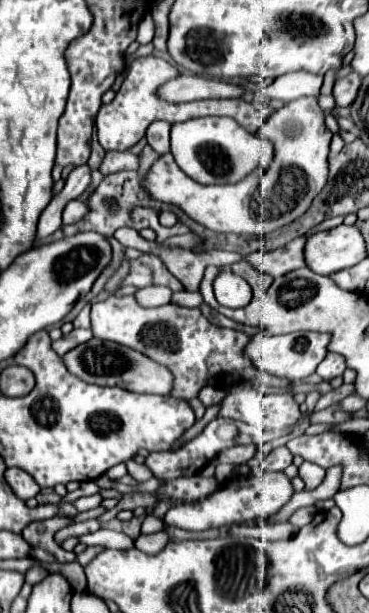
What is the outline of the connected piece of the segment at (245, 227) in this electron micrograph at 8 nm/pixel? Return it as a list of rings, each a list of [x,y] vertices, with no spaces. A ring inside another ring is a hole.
[[[302,97],[278,109],[262,125],[262,129],[258,129],[256,135],[262,139],[270,139],[270,143],[274,145],[274,159],[270,167],[262,169],[258,183],[254,183],[256,173],[252,173],[242,183],[200,185],[176,165],[172,153],[166,153],[158,157],[150,167],[150,171],[142,179],[142,189],[154,201],[180,207],[190,219],[216,233],[268,235],[284,225],[290,225],[308,211],[318,191],[322,191],[322,187],[326,185],[332,133],[324,125],[324,113],[318,107],[316,97]],[[274,199],[278,199],[278,205],[274,203]]]

